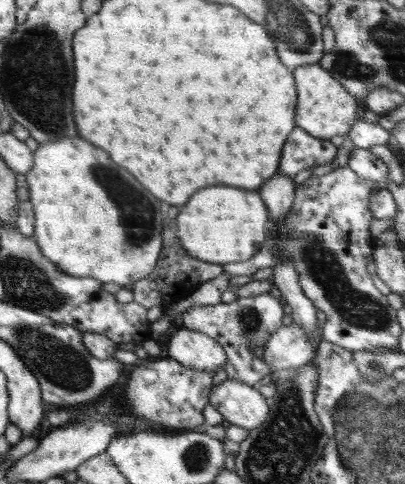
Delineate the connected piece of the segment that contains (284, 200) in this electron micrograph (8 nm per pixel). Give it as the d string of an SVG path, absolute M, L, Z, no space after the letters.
M274 175L266 186L262 186L260 194L268 207L271 222L281 222L290 212L295 197L294 179L288 175Z

